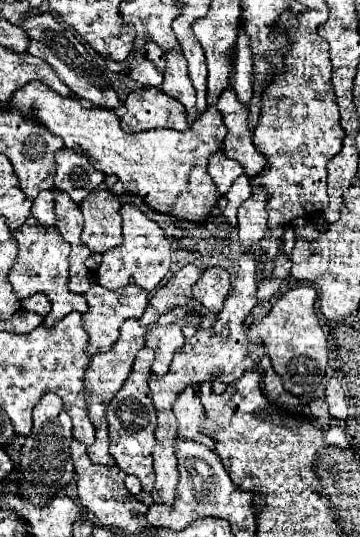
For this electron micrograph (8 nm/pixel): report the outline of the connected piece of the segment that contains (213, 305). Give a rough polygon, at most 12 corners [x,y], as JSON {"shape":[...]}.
{"shape":[[209,267],[193,285],[193,299],[221,313],[229,273]]}

